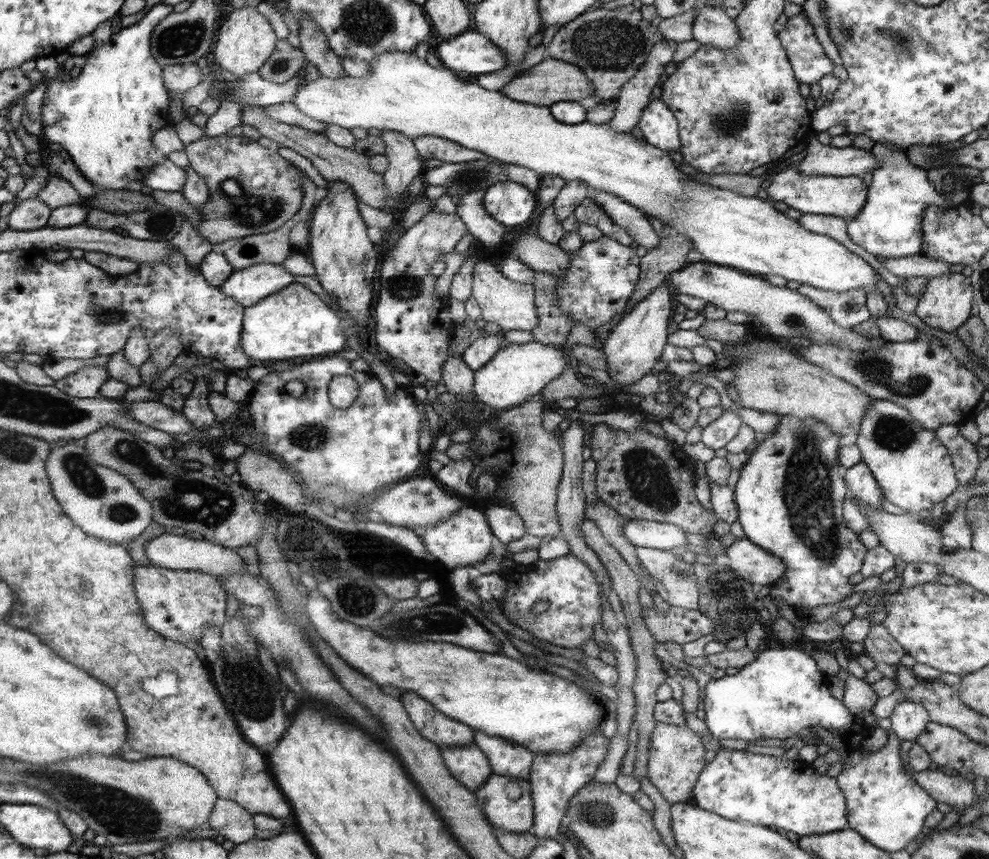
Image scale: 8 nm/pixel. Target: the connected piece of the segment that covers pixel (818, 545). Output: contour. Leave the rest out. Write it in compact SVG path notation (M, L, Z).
M780 415L780 423L778 423L776 431L770 433L770 435L764 437L761 441L758 441L758 445L754 447L754 451L750 453L750 457L747 458L747 461L739 470L737 484L733 488L738 512L737 522L739 522L744 529L744 537L786 563L786 572L783 578L780 578L776 583L771 585L770 596L772 597L773 603L776 604L775 598L780 597L785 603L788 603L788 605L794 608L796 613L806 617L812 609L820 605L840 603L840 601L844 601L846 597L852 596L854 584L850 581L850 576L856 574L856 572L860 572L862 562L864 562L864 554L866 554L866 546L860 542L858 534L856 534L855 530L849 528L843 517L843 501L848 498L850 490L847 489L847 480L842 478L842 474L840 474L840 468L842 468L839 464L840 437L840 435L832 433L832 429L830 429L824 421L818 421L818 419L814 417L800 419L800 417L792 415Z

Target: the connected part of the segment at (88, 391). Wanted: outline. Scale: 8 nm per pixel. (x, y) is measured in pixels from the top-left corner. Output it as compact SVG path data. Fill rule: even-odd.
M90 365L70 373L54 382L62 392L76 398L96 398L100 396L100 386L110 378L106 365Z

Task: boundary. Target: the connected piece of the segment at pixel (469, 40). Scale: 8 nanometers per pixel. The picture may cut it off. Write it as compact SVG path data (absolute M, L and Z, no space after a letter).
M475 29L444 39L432 49L442 66L452 72L480 75L503 70L507 66L507 54Z

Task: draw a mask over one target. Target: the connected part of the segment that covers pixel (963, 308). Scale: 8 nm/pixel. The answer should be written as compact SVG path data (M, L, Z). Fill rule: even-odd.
M958 270L929 278L924 292L919 298L915 312L916 316L928 324L928 326L943 330L944 332L954 332L970 318L972 304L973 286L970 284L969 277Z

